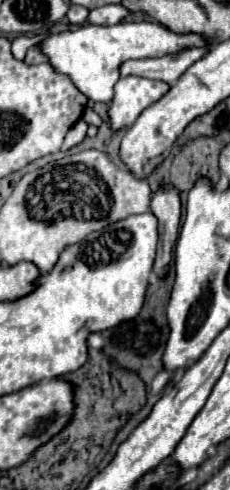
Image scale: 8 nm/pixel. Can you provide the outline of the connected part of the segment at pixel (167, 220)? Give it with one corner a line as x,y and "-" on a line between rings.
160,185
158,191
152,195
150,209
158,219
158,231
160,231
160,241
158,241
158,253
154,261
154,271
164,277
168,263
172,259
172,249
178,237
180,229
180,193
172,185

